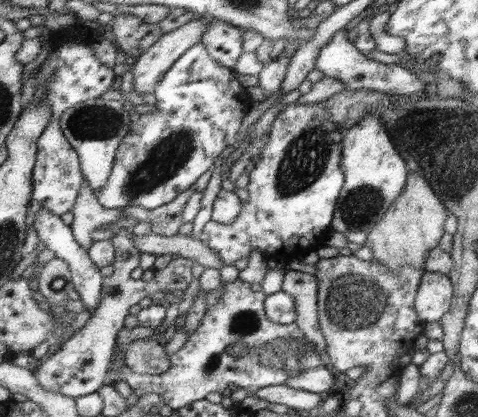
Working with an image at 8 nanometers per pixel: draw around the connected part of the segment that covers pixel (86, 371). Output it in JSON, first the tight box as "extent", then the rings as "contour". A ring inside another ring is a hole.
{"extent":[33,226,194,399],"contour":[[[116,226],[110,230],[115,232],[110,241],[115,247],[116,255],[112,262],[114,271],[104,278],[102,284],[103,300],[85,326],[67,343],[63,343],[63,346],[33,373],[39,386],[49,392],[77,399],[79,396],[88,396],[99,391],[104,386],[103,381],[112,362],[113,349],[117,346],[117,333],[123,328],[125,318],[130,314],[129,308],[146,296],[158,296],[174,290],[184,291],[194,279],[191,274],[194,262],[183,257],[173,259],[163,270],[158,271],[156,280],[143,281],[129,277],[140,261],[140,252],[132,241],[133,232],[130,228],[121,229]]]}

